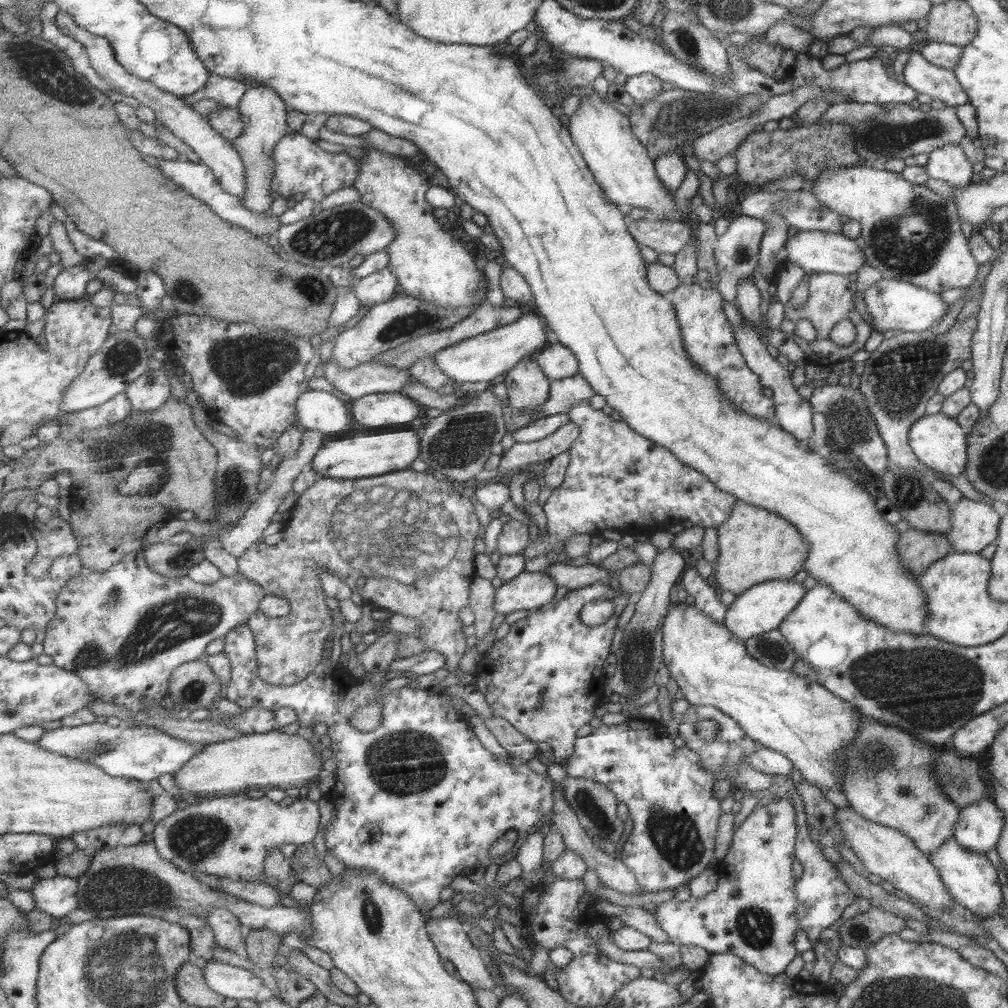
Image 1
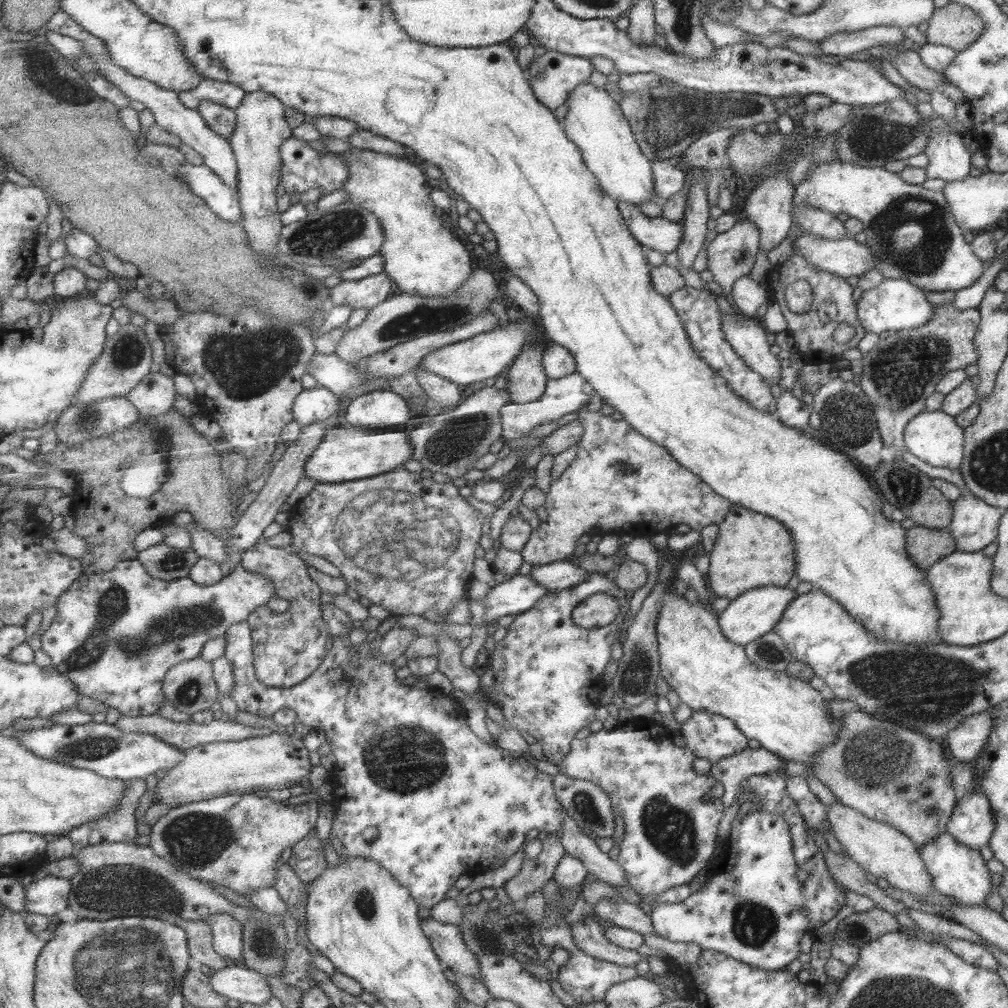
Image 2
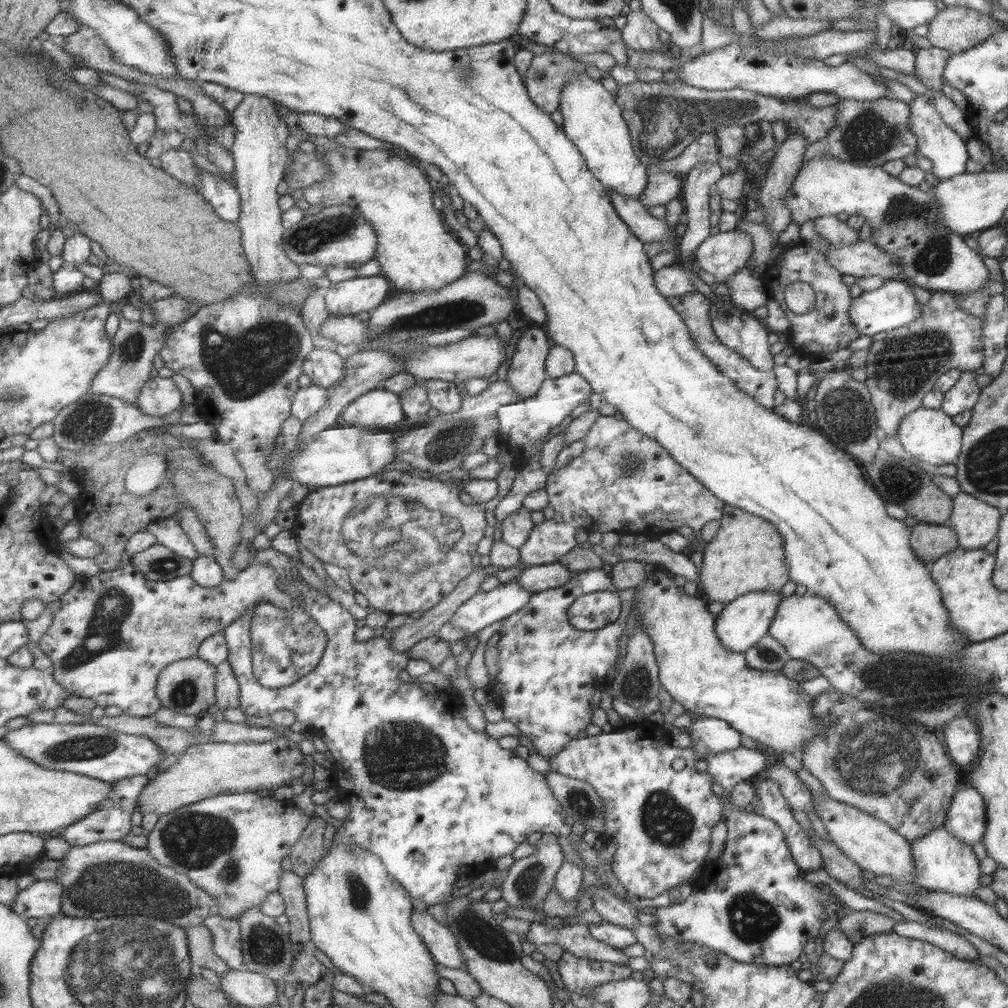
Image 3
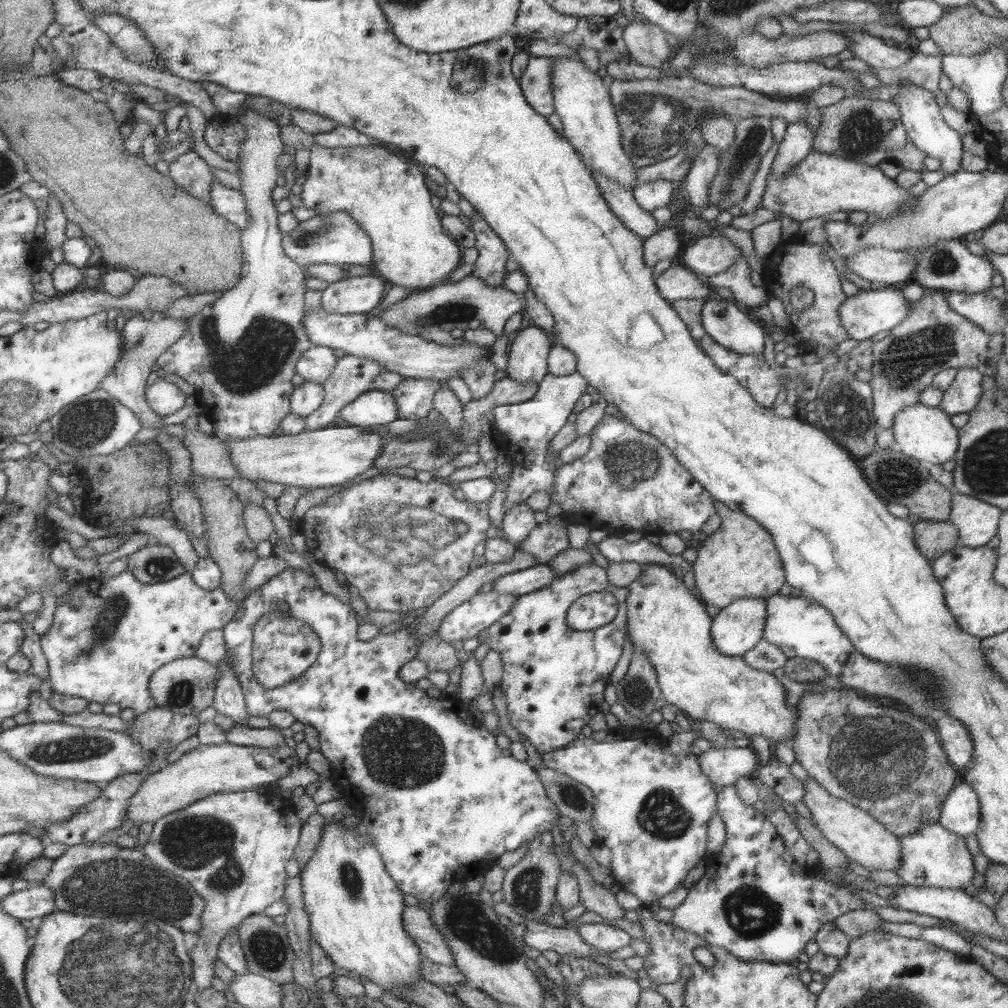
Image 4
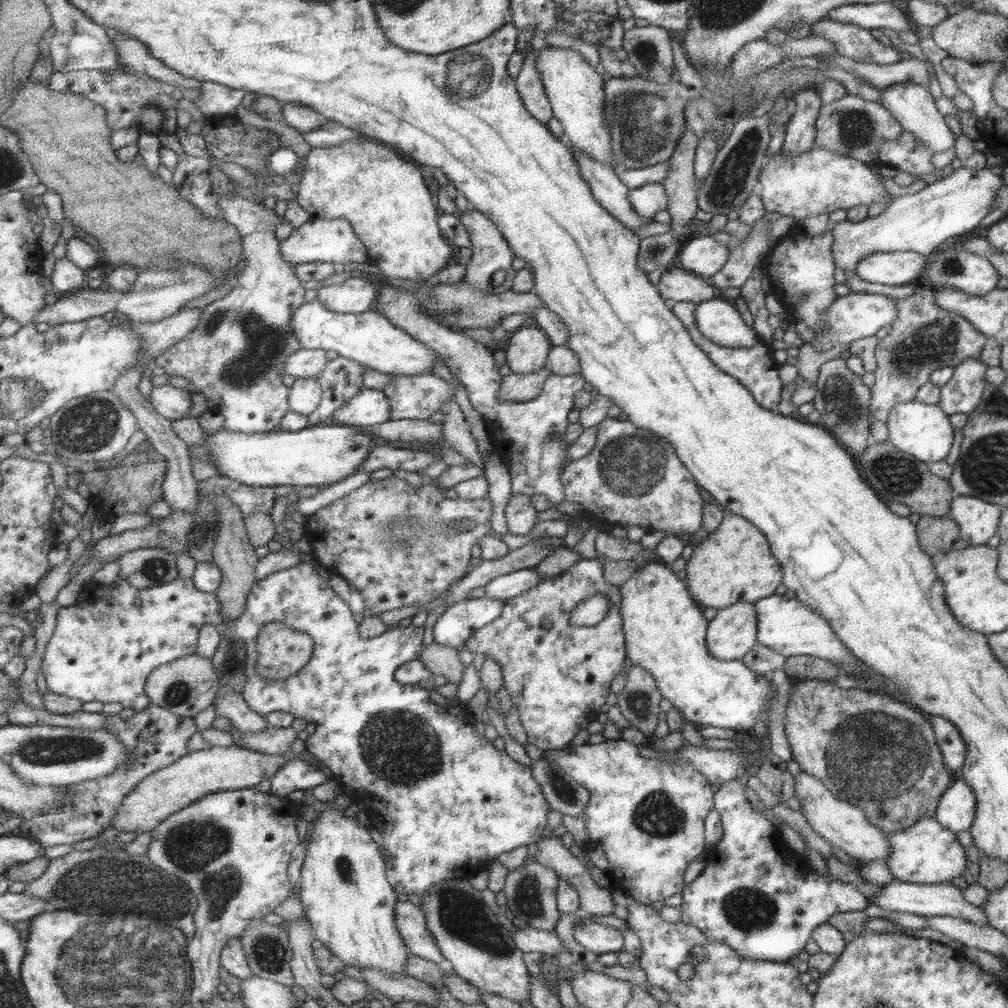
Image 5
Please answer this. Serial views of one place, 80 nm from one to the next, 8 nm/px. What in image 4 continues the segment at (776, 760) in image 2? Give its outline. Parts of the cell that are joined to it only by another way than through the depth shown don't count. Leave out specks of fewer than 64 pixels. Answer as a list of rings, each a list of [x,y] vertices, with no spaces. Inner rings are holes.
[[[749,746],[746,748],[710,748],[706,752],[696,753],[696,759],[703,774],[706,774],[713,784],[722,787],[733,785],[740,776],[749,776],[749,773],[755,768],[755,763],[757,763],[757,755]]]

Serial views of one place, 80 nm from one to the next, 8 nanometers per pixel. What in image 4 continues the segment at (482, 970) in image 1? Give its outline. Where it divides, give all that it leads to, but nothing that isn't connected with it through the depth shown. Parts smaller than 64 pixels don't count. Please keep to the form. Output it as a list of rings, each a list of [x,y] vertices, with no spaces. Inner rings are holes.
[[[418,904],[406,906],[403,918],[406,931],[414,938],[415,945],[423,952],[423,957],[447,966],[455,964],[449,947],[445,945],[442,932],[436,927],[432,915],[427,910],[423,910]]]

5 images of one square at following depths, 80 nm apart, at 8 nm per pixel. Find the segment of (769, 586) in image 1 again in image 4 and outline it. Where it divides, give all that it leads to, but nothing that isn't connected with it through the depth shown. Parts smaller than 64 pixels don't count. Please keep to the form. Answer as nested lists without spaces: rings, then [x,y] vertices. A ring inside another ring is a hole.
[[[739,598],[712,618],[710,639],[725,656],[742,656],[762,639],[767,598]]]

